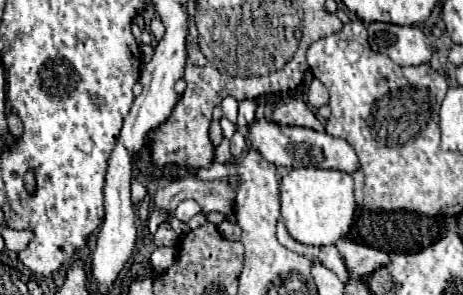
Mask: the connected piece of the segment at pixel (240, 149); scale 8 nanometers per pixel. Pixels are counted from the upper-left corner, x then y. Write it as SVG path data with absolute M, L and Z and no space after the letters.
M235 132L233 138L231 138L231 154L235 158L243 156L247 152L247 142L245 142L245 136L241 132Z

